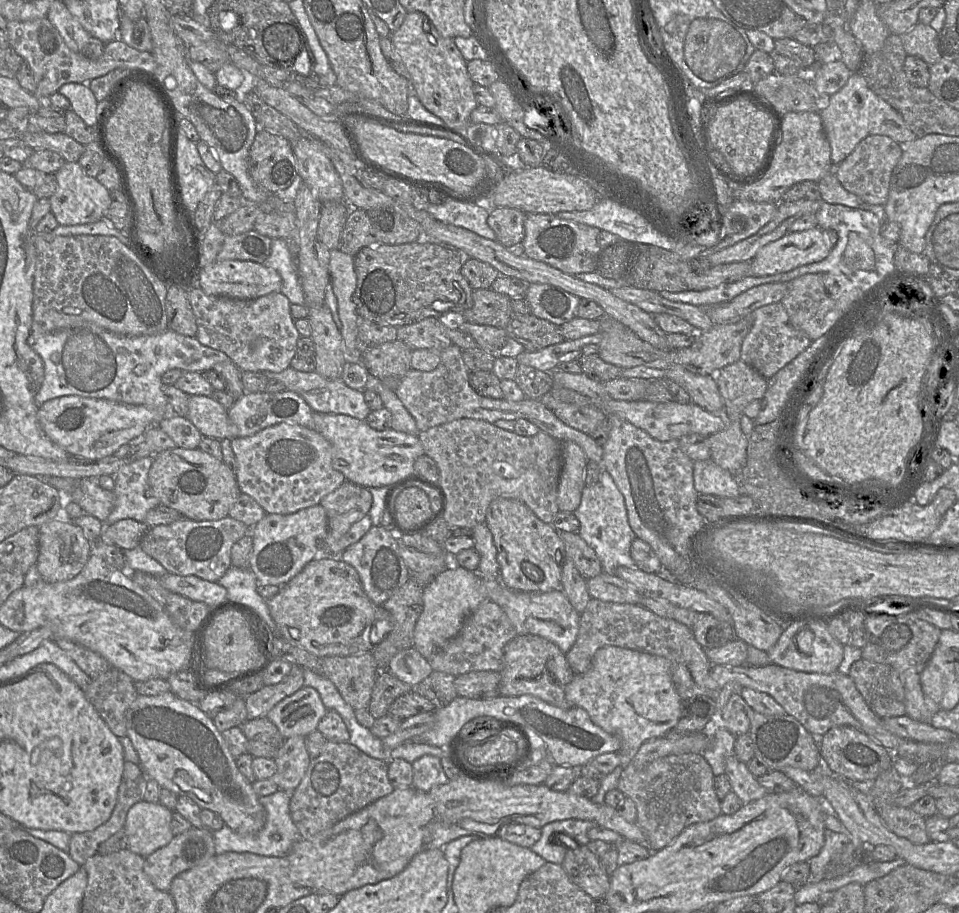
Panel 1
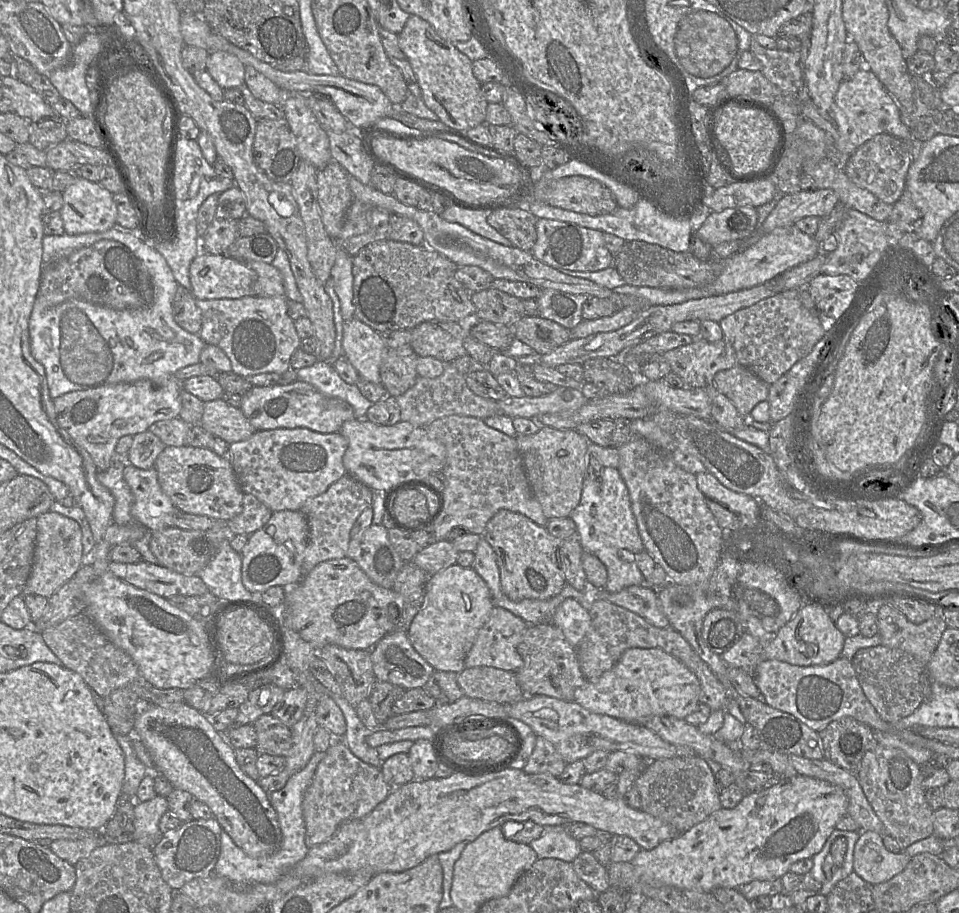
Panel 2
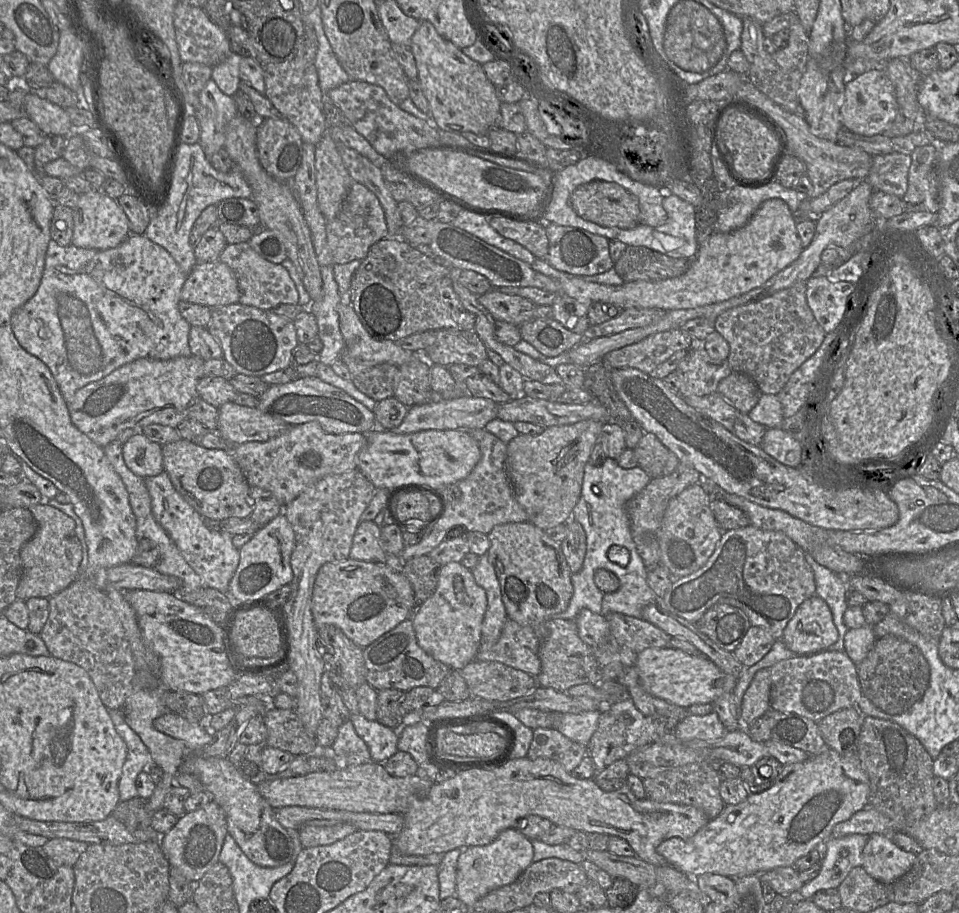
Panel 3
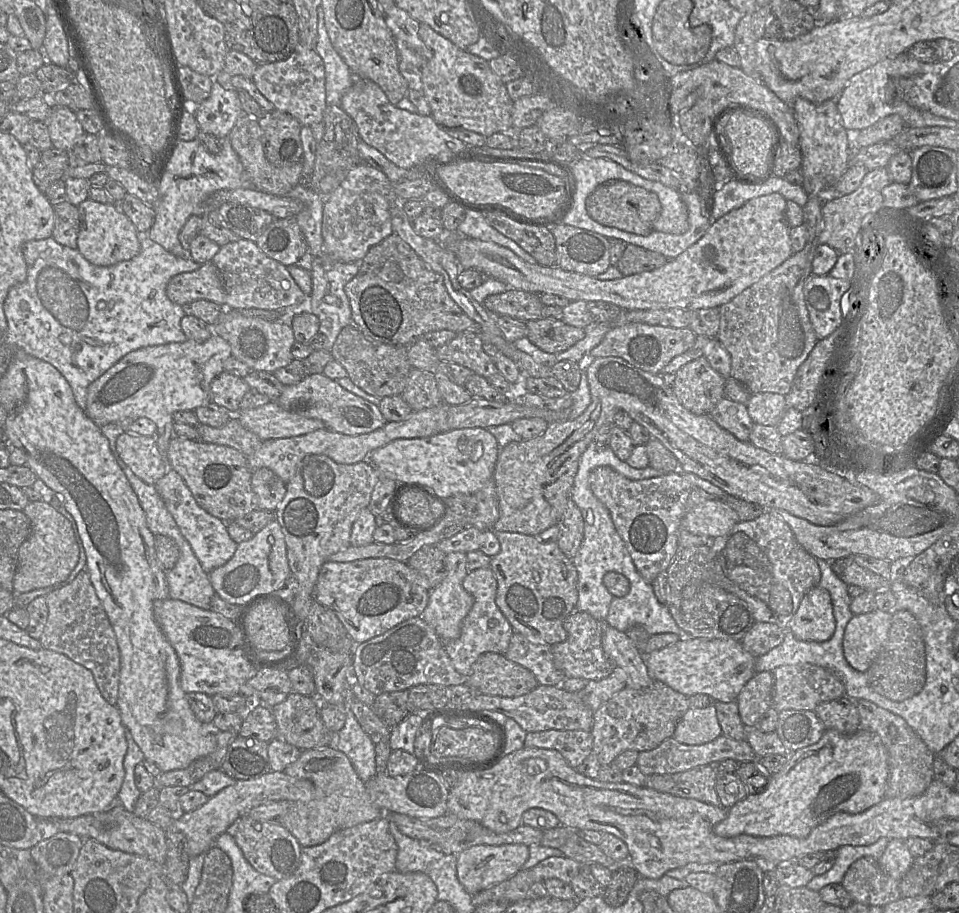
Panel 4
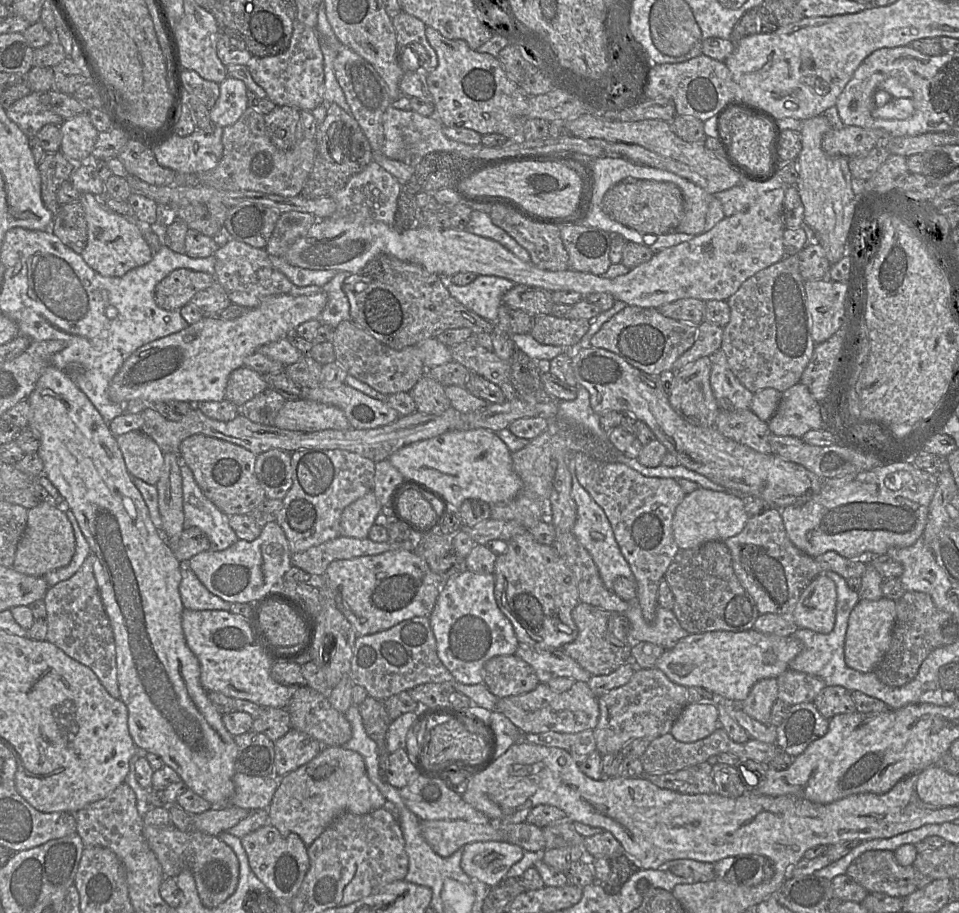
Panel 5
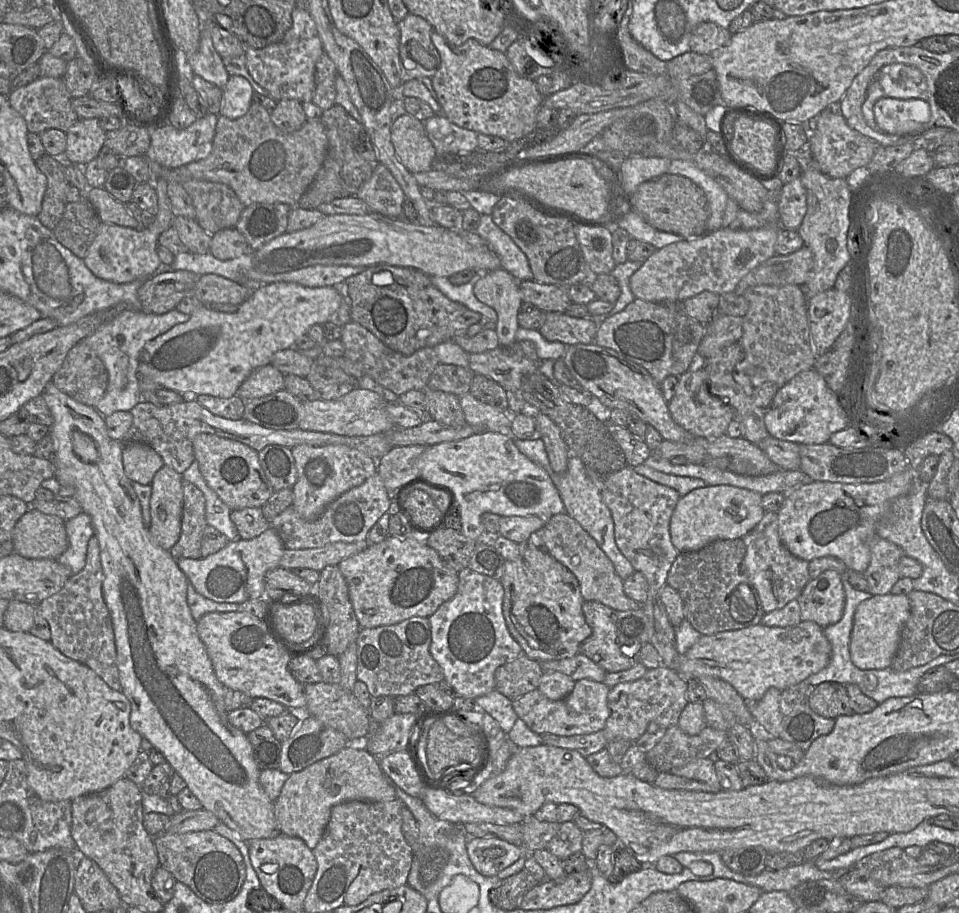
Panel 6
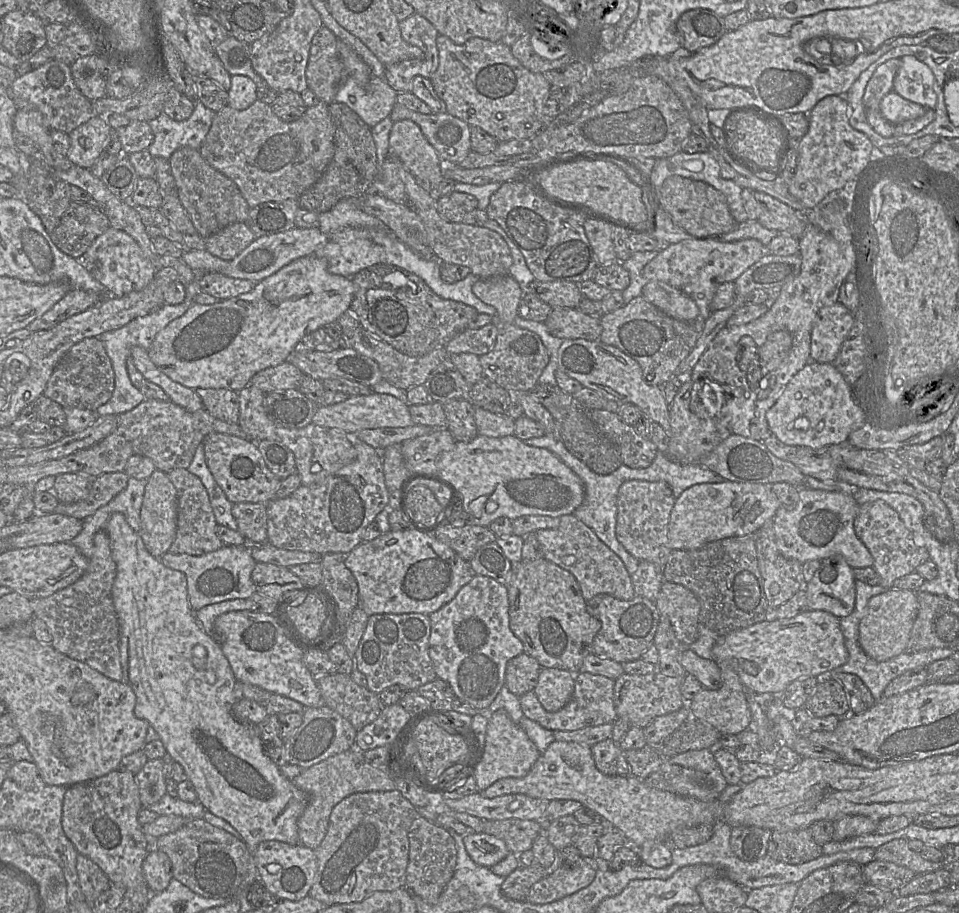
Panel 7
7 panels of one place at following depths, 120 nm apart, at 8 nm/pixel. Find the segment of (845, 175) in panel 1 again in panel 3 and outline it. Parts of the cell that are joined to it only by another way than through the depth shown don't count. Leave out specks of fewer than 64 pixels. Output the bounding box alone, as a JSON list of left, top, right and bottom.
[866,153,912,198]

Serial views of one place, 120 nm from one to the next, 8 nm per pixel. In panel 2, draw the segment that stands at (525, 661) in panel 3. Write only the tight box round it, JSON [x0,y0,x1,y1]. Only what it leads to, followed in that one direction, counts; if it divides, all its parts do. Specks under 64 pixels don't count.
[465,605,529,671]

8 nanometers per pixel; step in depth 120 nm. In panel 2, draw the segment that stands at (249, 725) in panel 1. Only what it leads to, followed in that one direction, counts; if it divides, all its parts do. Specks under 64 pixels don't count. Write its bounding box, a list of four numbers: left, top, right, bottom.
[254,714,292,756]

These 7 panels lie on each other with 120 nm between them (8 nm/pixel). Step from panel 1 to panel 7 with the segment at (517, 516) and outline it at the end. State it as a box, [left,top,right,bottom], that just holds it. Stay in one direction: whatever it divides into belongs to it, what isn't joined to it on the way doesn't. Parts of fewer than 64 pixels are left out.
[508,558,601,673]

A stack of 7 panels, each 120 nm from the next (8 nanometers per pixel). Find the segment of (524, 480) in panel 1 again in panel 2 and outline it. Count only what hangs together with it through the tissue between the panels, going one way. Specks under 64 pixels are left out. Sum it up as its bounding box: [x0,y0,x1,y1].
[425,416,549,542]

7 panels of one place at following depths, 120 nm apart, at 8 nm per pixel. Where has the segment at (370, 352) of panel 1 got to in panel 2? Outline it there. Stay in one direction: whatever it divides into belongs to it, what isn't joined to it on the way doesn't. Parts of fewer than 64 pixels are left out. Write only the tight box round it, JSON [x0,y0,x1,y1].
[380,345,418,396]

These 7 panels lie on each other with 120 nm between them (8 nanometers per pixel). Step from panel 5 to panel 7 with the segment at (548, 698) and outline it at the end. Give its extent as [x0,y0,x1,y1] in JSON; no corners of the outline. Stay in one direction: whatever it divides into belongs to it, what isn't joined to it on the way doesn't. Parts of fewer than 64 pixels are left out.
[520,672,617,731]

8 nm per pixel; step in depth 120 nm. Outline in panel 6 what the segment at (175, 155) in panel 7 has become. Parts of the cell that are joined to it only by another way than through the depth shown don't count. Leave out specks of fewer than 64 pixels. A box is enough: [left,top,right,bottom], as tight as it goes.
[181,179,244,233]

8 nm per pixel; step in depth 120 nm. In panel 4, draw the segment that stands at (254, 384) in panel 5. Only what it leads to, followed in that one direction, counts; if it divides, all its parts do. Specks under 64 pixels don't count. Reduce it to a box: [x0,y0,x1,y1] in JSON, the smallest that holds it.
[211,371,250,414]

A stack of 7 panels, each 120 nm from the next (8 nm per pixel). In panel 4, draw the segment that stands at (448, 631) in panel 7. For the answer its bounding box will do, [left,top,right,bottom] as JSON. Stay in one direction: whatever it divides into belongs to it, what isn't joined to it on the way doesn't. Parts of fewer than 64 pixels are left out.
[444,566,514,677]

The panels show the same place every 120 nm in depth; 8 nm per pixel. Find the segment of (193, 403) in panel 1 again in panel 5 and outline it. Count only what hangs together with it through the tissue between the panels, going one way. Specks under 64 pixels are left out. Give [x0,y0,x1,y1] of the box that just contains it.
[273,399,351,433]

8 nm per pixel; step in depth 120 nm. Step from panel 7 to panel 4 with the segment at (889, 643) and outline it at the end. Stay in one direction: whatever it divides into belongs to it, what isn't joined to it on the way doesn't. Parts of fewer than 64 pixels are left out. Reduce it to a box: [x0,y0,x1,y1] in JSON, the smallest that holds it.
[843,609,892,673]

